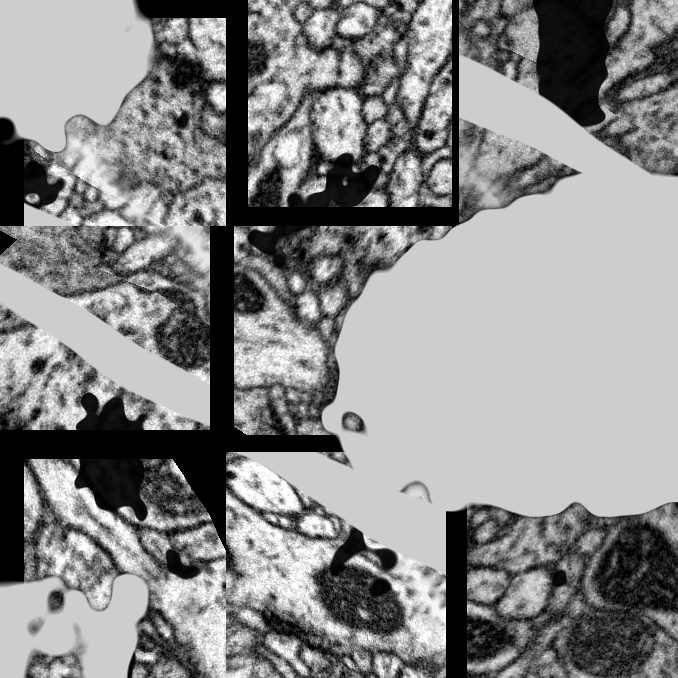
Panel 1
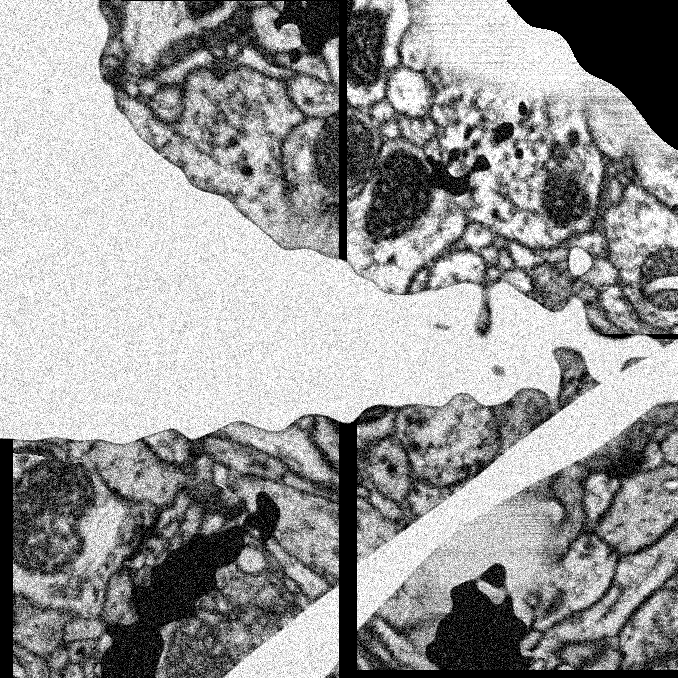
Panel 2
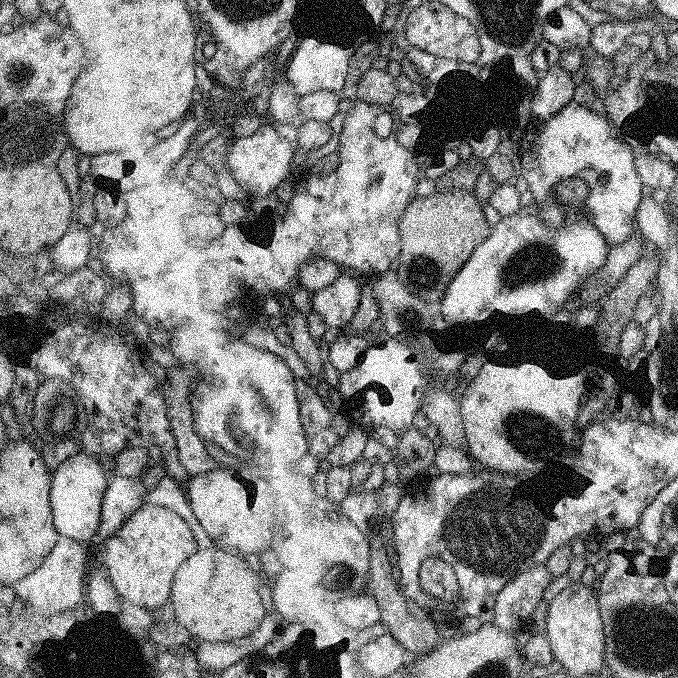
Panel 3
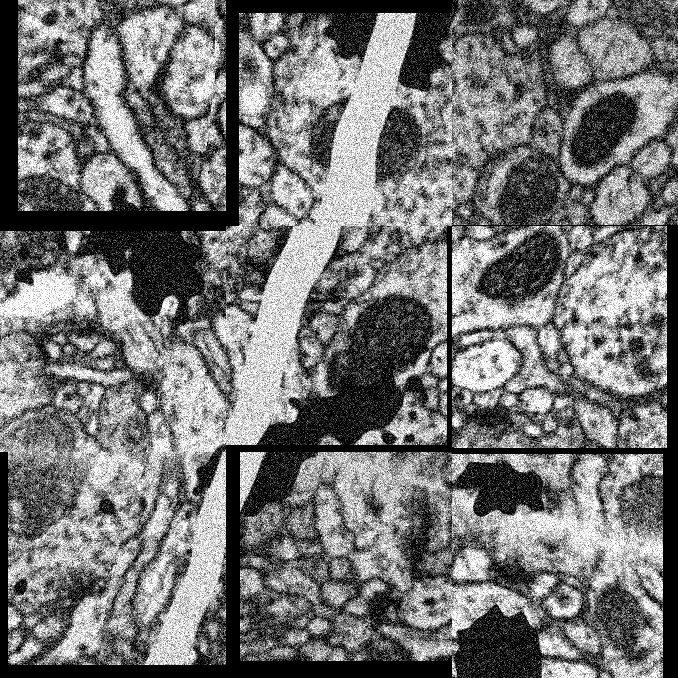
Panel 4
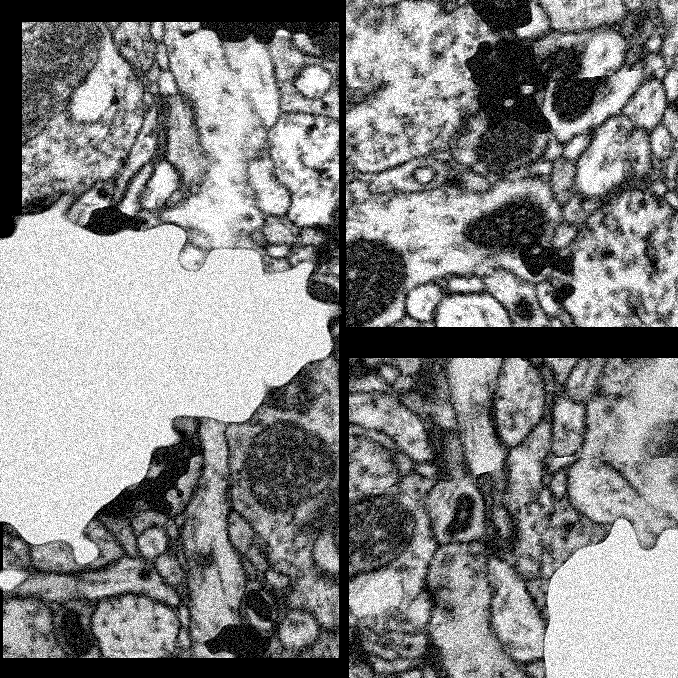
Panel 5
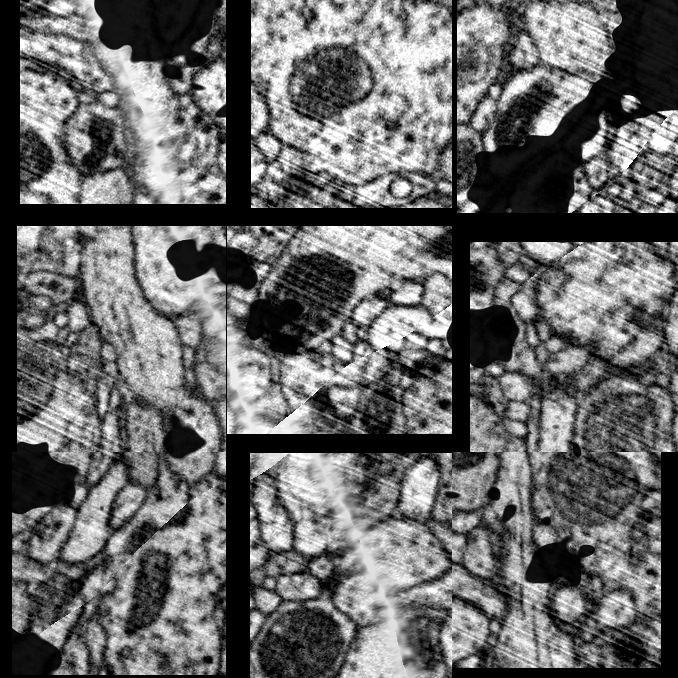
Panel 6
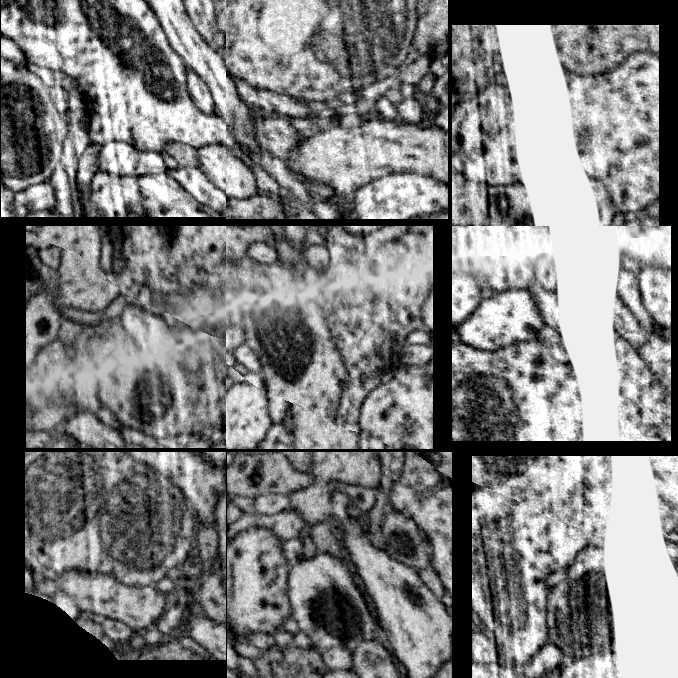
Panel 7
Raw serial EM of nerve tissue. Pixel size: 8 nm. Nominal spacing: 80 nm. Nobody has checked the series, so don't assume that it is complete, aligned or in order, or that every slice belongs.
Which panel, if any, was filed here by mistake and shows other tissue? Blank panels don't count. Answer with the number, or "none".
3

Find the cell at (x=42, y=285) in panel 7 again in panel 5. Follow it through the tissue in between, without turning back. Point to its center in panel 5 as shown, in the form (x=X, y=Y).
(x=74, y=620)

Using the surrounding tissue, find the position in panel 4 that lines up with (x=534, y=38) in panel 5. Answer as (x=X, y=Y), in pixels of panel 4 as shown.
(x=582, y=88)

